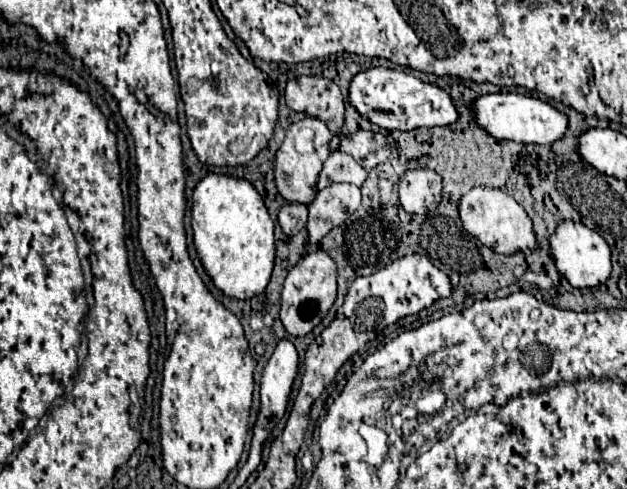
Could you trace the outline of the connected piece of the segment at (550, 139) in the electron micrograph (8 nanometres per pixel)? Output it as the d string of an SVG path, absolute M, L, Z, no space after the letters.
M486 94L476 98L472 112L482 128L498 140L514 140L520 144L554 144L568 132L568 116L550 102L526 94Z

